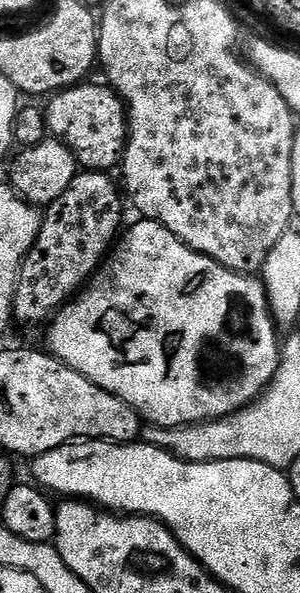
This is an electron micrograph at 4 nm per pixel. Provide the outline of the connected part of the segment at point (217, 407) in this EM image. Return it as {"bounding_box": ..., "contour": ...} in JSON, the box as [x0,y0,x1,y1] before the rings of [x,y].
{"bounding_box":[46,218,281,429],"contour":[[[140,218],[138,222],[122,232],[121,238],[114,244],[113,250],[95,272],[89,285],[84,286],[77,297],[72,298],[51,320],[46,328],[46,331],[48,330],[46,350],[56,359],[60,359],[65,366],[81,373],[89,382],[96,383],[101,389],[113,393],[118,399],[128,403],[146,422],[148,419],[149,422],[156,423],[156,428],[159,429],[178,429],[197,423],[210,423],[214,419],[224,419],[227,415],[248,407],[273,381],[279,368],[281,354],[281,338],[279,339],[278,335],[280,332],[277,330],[275,320],[271,318],[271,308],[267,305],[267,291],[263,288],[262,282],[249,275],[236,275],[234,271],[225,269],[212,259],[189,250],[179,238],[169,233],[169,229],[165,229],[160,223],[144,218]]]}

